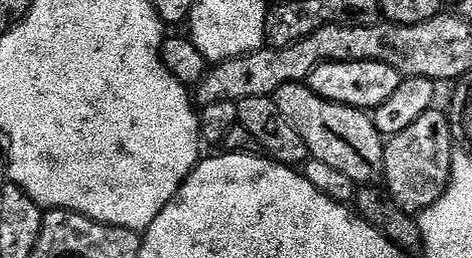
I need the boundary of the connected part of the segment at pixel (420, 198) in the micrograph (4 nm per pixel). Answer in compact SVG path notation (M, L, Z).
M434 109L423 113L403 133L388 136L385 144L385 173L383 187L389 196L403 209L403 213L414 217L426 211L443 193L449 184L455 144L449 128L449 117L444 110Z

